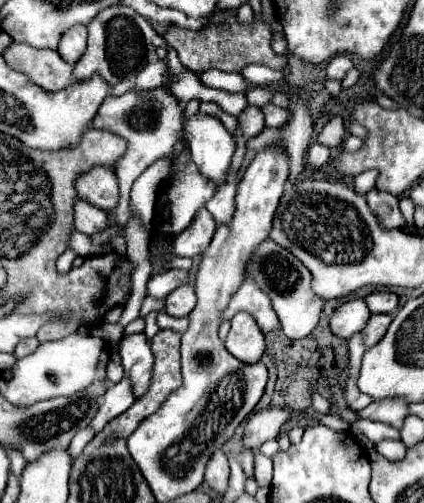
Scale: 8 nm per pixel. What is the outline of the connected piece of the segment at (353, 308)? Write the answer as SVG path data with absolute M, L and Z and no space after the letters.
M354 299L354 301L340 305L330 315L330 329L334 335L348 339L366 325L368 317L370 317L370 311L368 311L364 299Z

